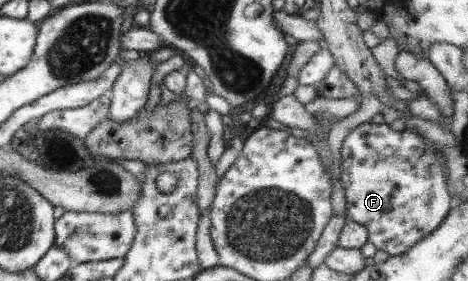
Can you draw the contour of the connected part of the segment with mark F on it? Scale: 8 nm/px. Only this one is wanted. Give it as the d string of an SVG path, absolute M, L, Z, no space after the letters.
M363 121L346 135L341 145L339 180L345 191L346 219L363 225L367 231L368 243L372 243L376 250L385 251L389 256L404 253L410 246L416 245L442 224L450 212L451 195L447 189L444 166L425 143L426 139L416 130L394 131L384 122L374 124Z

